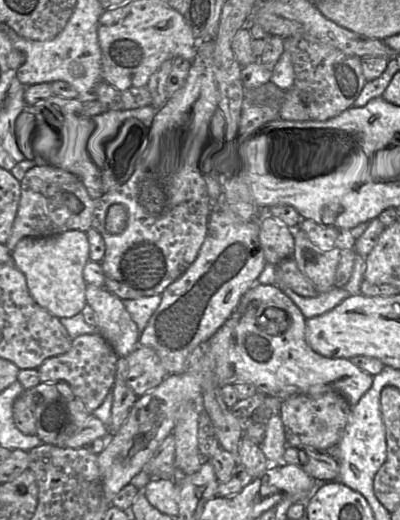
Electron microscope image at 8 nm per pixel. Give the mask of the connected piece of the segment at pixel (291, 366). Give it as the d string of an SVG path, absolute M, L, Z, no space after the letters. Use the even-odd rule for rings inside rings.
M255 283L240 299L237 308L230 318L205 343L204 356L199 363L199 369L188 369L183 374L169 374L163 382L139 397L129 412L123 426L106 441L105 449L98 455L98 466L102 478L103 492L106 499L113 498L139 472L143 471L154 451L163 440L173 433L176 414L181 405L194 401L202 406L202 397L207 388L245 382L253 384L258 391L267 396L285 400L290 396L306 394L320 396L335 391L342 394L351 406L356 405L360 398L373 384L373 376L359 369L350 359L328 358L315 352L305 338L306 317L300 308L277 284ZM276 308L284 311L289 319L289 327L281 334L270 335L258 324L258 317L264 310Z

